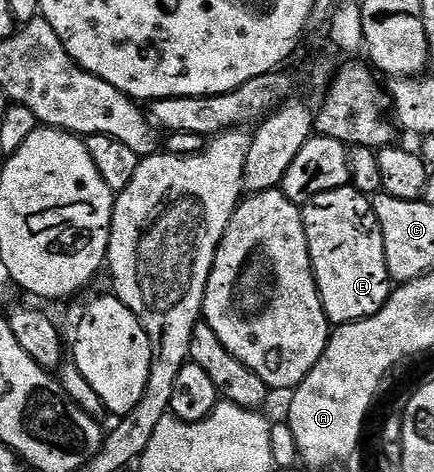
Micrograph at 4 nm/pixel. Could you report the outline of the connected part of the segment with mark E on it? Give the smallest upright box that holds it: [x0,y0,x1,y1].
[301,192,391,327]

